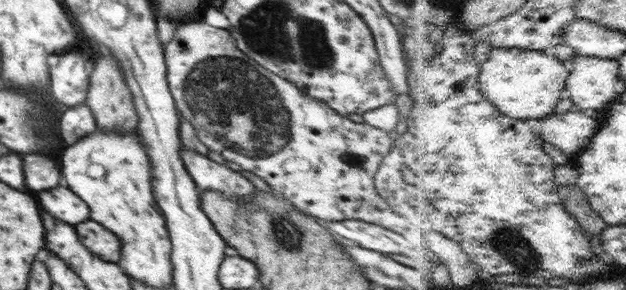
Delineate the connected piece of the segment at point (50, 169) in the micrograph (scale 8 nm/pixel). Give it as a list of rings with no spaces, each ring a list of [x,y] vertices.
[[[29,154],[23,160],[23,172],[25,172],[25,184],[33,192],[51,190],[61,184],[61,170],[57,162],[53,162],[51,158]]]

